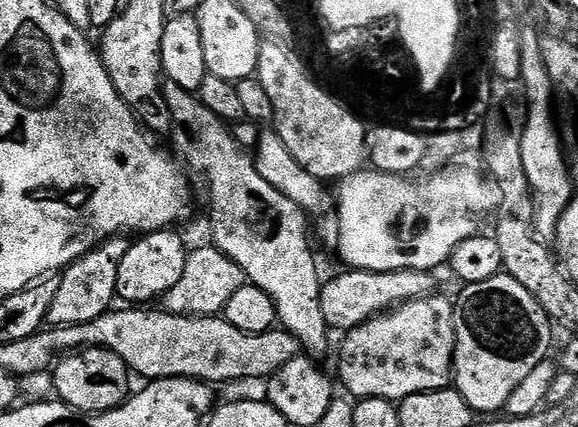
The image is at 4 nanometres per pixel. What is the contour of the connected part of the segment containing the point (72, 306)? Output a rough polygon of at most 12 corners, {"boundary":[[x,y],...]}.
{"boundary":[[104,241],[62,270],[47,321],[80,325],[116,300],[128,242]]}

